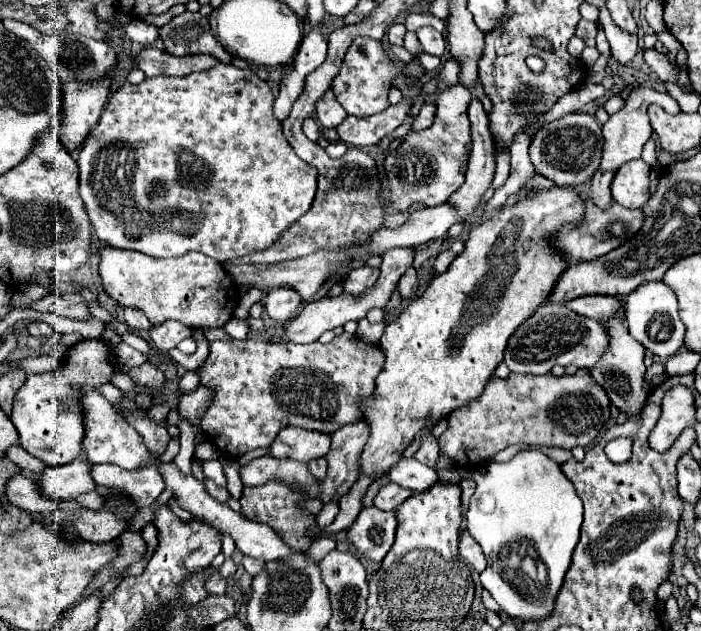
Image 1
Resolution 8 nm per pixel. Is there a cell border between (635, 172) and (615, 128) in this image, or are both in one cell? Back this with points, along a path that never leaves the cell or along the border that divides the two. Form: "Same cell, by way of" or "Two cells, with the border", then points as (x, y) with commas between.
Two cells, with the border (614, 203), (610, 187), (615, 174), (619, 171), (620, 167), (623, 167), (623, 164), (641, 158)

